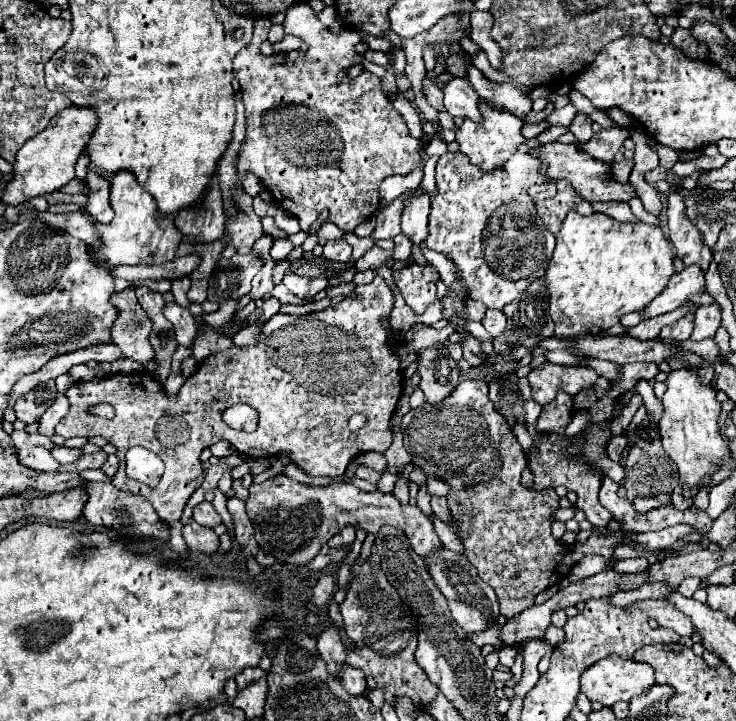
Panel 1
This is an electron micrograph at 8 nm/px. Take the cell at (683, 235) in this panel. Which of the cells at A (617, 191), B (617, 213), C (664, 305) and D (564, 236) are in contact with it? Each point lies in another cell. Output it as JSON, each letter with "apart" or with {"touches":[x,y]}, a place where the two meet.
{"A":"apart","B":"apart","C":{"touches":[697,265]},"D":{"touches":[671,246]}}

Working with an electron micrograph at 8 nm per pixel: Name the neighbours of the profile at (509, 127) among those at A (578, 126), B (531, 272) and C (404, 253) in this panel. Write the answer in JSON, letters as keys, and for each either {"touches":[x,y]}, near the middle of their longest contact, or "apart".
{"A":"apart","B":{"touches":[480,167]},"C":"apart"}

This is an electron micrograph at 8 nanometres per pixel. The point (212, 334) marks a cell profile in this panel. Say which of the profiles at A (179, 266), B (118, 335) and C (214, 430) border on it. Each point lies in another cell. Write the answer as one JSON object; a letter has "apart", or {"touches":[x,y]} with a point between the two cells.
{"A":"apart","B":"apart","C":{"touches":[214,353]}}

